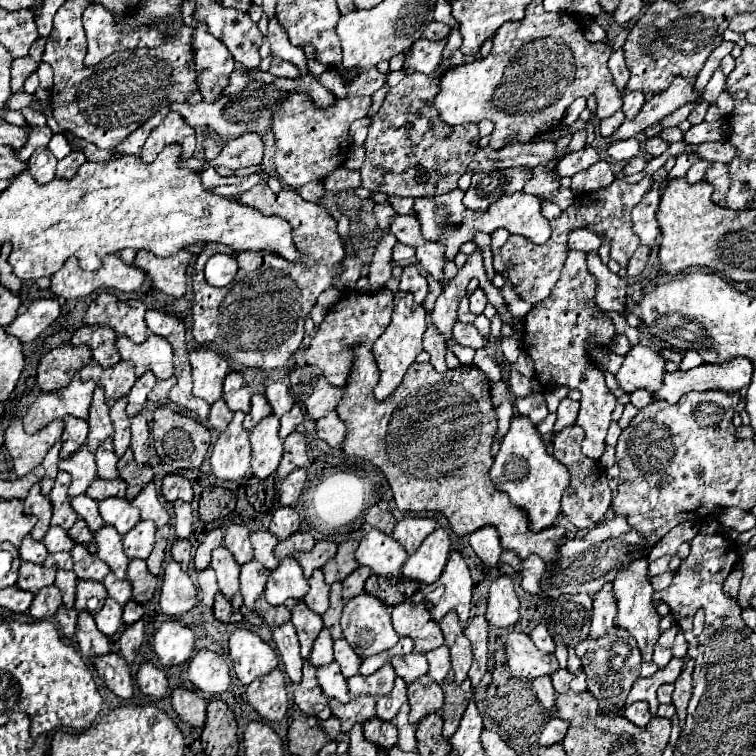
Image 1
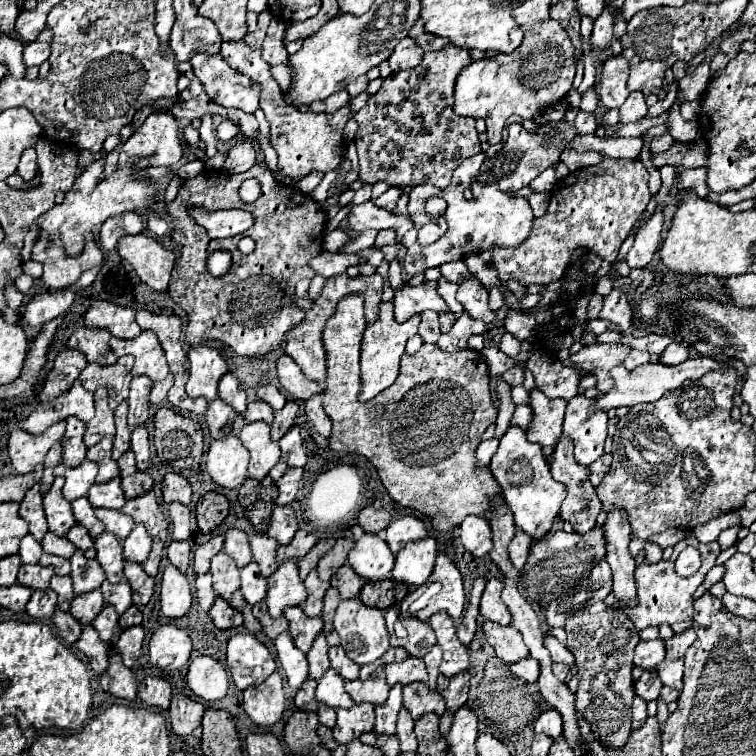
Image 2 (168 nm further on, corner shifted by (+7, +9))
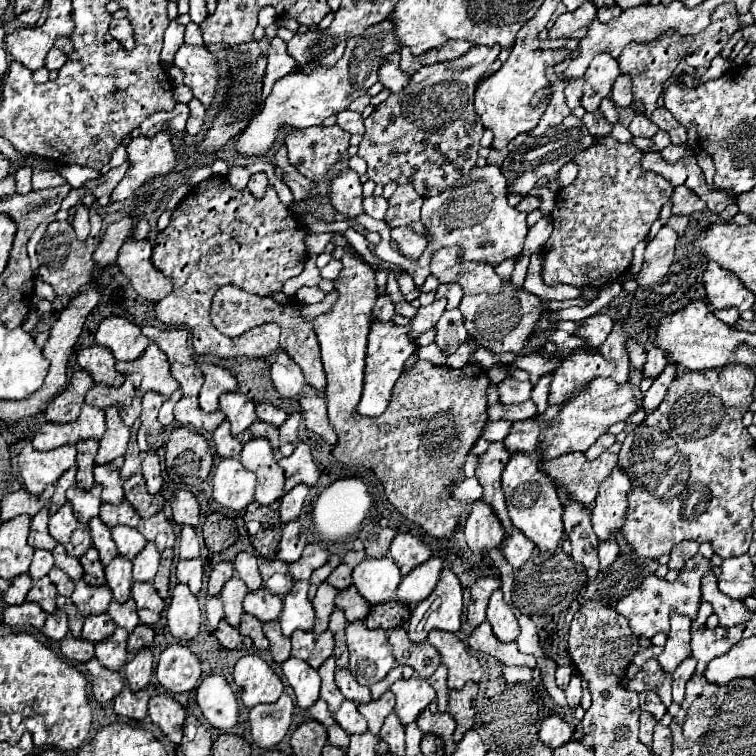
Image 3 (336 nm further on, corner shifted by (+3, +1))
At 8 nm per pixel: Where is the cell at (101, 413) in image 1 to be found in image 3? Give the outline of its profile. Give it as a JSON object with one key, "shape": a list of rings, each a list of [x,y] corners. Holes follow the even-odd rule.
{"shape":[[[109,407],[105,415],[107,415],[107,431],[99,441],[99,451],[95,459],[97,465],[105,465],[117,457],[123,457],[131,437],[131,429],[123,425],[123,421],[119,419],[119,411],[115,411],[115,407]]]}

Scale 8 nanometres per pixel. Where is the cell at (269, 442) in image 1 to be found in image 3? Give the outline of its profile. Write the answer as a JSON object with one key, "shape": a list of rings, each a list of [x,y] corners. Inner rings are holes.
{"shape":[[[251,439],[241,451],[241,463],[245,469],[257,475],[255,501],[261,505],[271,505],[283,497],[285,475],[277,463],[277,455],[265,439]]]}

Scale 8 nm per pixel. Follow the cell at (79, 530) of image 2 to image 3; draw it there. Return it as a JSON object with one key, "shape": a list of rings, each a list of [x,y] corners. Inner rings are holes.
{"shape":[[[91,547],[83,559],[81,559],[81,565],[85,569],[85,583],[91,585],[91,587],[99,587],[99,585],[105,585],[105,567],[101,565],[99,561],[99,553]]]}

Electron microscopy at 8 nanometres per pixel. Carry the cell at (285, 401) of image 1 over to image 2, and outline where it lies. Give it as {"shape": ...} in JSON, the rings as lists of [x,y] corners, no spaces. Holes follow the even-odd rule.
{"shape":[[[273,383],[257,387],[257,393],[255,393],[255,395],[257,395],[259,399],[267,401],[275,411],[277,411],[277,409],[283,409],[283,405],[287,403],[285,395],[283,395],[283,393],[279,391],[279,387],[277,387],[277,385],[273,385]]]}

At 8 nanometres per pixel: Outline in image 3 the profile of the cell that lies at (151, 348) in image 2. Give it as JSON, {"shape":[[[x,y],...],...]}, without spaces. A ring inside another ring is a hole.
{"shape":[[[151,343],[147,347],[147,353],[143,353],[135,363],[117,363],[115,369],[119,373],[141,373],[143,391],[157,391],[165,397],[171,397],[179,387],[171,375],[167,357],[155,343]]]}

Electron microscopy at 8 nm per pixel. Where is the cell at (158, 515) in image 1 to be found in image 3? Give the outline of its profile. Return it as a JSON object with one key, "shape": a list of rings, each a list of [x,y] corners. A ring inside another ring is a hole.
{"shape":[[[157,513],[151,519],[141,519],[137,529],[147,541],[153,541],[159,551],[165,551],[175,545],[175,529],[163,513]]]}

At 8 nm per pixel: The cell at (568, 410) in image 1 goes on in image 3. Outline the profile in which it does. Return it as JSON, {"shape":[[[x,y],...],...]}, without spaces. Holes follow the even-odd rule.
{"shape":[[[527,419],[527,421],[515,421],[511,423],[509,435],[505,437],[503,445],[505,449],[513,455],[513,453],[527,453],[527,455],[537,455],[537,443],[539,443],[539,431],[543,431],[545,427],[549,427],[551,421],[543,421],[537,423],[535,419]]]}

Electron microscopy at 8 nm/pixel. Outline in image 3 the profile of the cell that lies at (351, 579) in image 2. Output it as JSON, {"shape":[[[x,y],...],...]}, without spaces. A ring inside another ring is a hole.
{"shape":[[[347,587],[347,591],[339,591],[337,599],[335,599],[335,607],[341,609],[345,613],[345,619],[349,623],[353,621],[363,621],[369,615],[369,607],[367,603],[363,603],[361,595],[355,591],[355,587]]]}

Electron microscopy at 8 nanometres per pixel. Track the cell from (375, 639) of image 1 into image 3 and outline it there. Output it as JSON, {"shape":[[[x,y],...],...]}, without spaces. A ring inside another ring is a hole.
{"shape":[[[349,623],[347,625],[347,647],[349,647],[349,671],[357,679],[359,685],[375,685],[381,681],[397,663],[391,655],[391,645],[387,643],[387,633],[383,631],[369,631],[365,623]]]}

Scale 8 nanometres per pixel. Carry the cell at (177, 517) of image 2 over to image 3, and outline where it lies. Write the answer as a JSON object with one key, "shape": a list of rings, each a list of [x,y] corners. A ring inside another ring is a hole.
{"shape":[[[183,527],[179,535],[179,559],[195,559],[199,557],[199,539],[193,527]]]}

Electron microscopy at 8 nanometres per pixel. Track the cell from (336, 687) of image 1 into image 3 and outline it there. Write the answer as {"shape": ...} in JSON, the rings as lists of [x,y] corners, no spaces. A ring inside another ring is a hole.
{"shape":[[[343,701],[343,705],[339,707],[339,711],[335,713],[335,721],[349,733],[365,733],[367,731],[367,721],[363,719],[363,715],[357,711],[357,705]]]}

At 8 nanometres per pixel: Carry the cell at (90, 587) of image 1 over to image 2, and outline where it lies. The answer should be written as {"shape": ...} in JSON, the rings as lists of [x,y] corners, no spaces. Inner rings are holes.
{"shape":[[[99,589],[87,591],[87,593],[79,593],[79,595],[73,597],[69,613],[81,623],[91,623],[93,617],[101,611],[103,603],[105,601],[103,601],[103,595],[101,595]]]}

